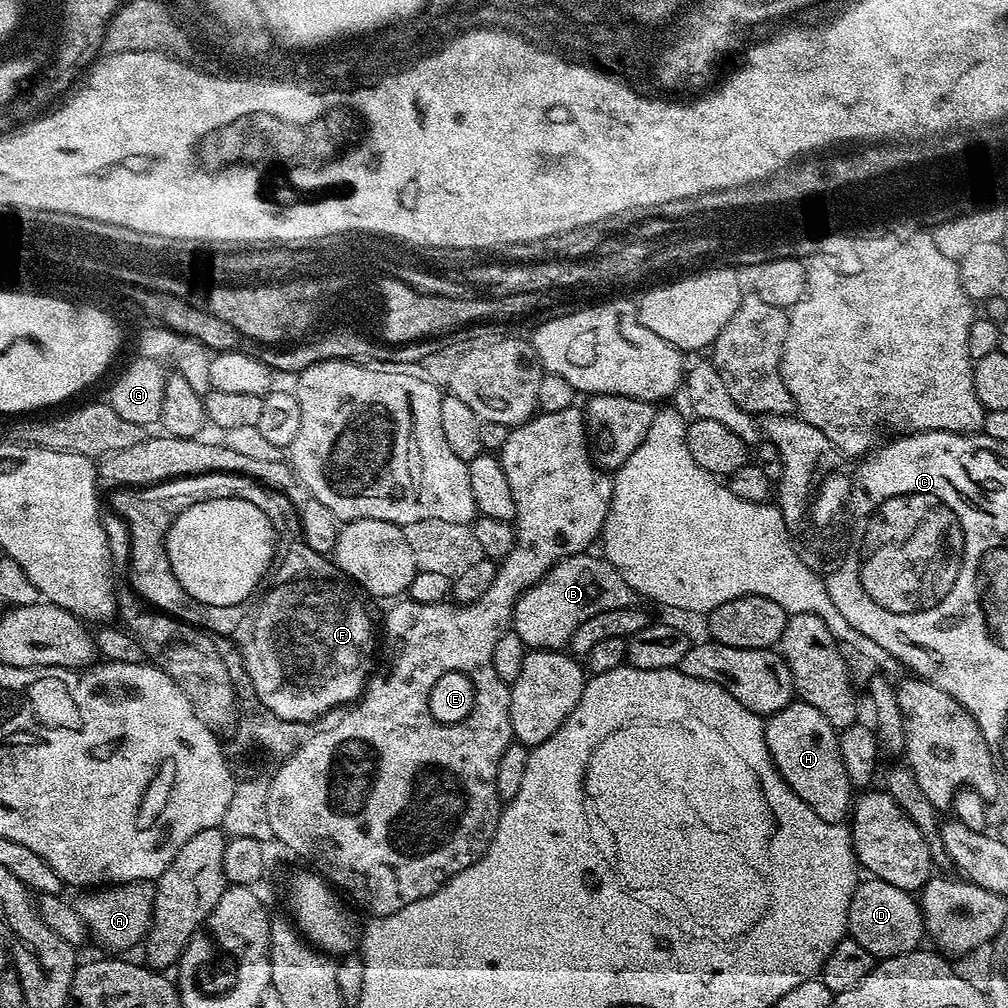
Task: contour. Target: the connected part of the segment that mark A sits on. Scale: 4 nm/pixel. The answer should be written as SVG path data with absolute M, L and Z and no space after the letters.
M135 880L125 884L110 884L107 886L92 886L80 897L75 897L74 912L79 920L85 923L91 939L105 944L109 953L124 954L127 948L132 948L147 937L152 925L154 914L154 894L156 885L150 880Z

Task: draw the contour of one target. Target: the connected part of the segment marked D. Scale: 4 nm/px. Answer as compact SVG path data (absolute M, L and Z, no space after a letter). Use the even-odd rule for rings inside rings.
M864 878L856 885L850 898L847 935L868 950L877 961L888 960L892 956L915 952L921 947L920 939L926 936L924 913L913 893L898 890L898 886L890 886L890 882Z

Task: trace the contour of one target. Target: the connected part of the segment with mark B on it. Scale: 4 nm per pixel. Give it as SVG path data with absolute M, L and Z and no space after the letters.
M581 554L579 556L568 556L546 573L541 580L534 582L518 598L512 615L511 631L522 638L525 649L535 650L538 648L551 648L560 650L571 641L574 630L586 622L586 618L594 618L594 614L602 614L602 610L618 610L619 608L630 608L637 603L636 591L618 574L618 570L603 555Z

